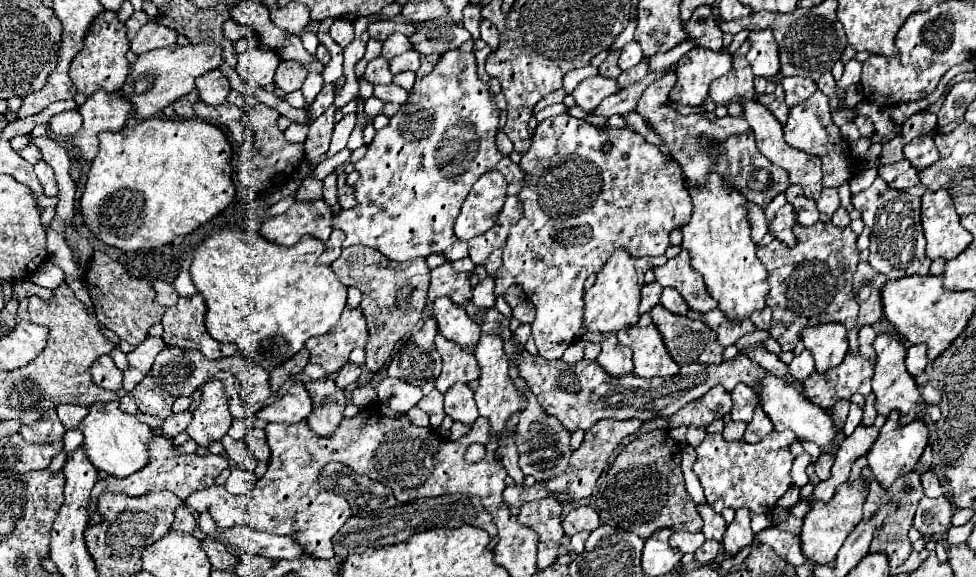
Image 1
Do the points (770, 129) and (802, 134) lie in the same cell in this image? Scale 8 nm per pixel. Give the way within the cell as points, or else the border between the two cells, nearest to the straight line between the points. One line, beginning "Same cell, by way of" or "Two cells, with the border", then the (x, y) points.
Two cells, with the border (783, 127), (784, 138), (789, 147), (804, 151), (806, 154), (814, 155), (820, 159), (820, 162), (822, 162), (822, 184), (824, 188)

